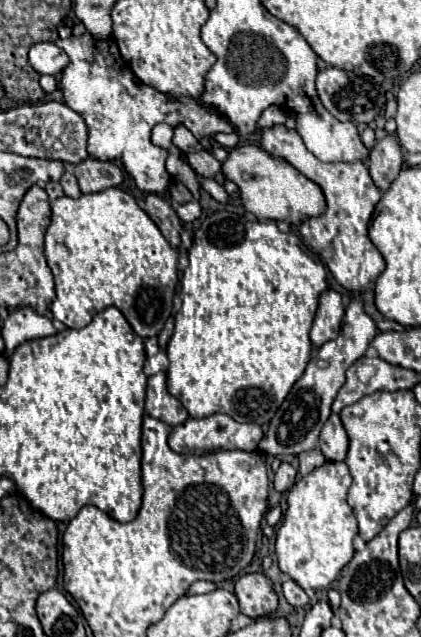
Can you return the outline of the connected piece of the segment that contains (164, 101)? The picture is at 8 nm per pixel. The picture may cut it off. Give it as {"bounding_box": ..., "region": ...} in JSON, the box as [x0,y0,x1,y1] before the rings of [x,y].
{"bounding_box":[56,34,234,194],"region":[[[82,34],[82,36],[66,38],[66,40],[58,38],[56,44],[70,58],[68,66],[62,72],[62,92],[64,92],[66,106],[72,108],[76,114],[80,114],[82,120],[86,122],[88,130],[90,130],[88,132],[88,154],[90,154],[90,158],[96,158],[96,160],[120,160],[124,164],[126,172],[134,178],[136,186],[142,192],[164,194],[166,188],[172,182],[170,174],[164,168],[166,150],[164,148],[156,148],[152,144],[152,140],[150,140],[150,132],[152,132],[152,128],[158,122],[166,122],[170,126],[184,124],[188,130],[194,132],[196,138],[204,138],[204,136],[210,136],[210,134],[216,134],[216,132],[224,132],[224,134],[234,132],[234,128],[230,126],[230,122],[226,122],[218,114],[210,114],[208,110],[204,110],[202,106],[198,106],[196,100],[192,100],[192,98],[178,98],[178,100],[174,100],[168,94],[162,94],[162,92],[158,92],[158,90],[154,90],[154,88],[150,88],[146,84],[138,86],[134,82],[132,70],[122,60],[122,56],[118,52],[118,46],[116,46],[116,42],[112,38],[108,38],[108,40],[96,40],[90,34]]]}

